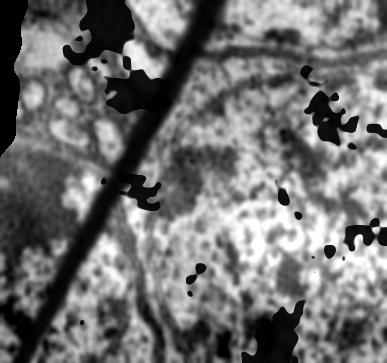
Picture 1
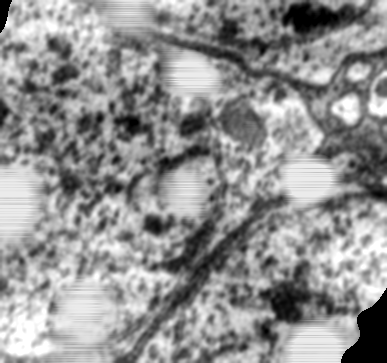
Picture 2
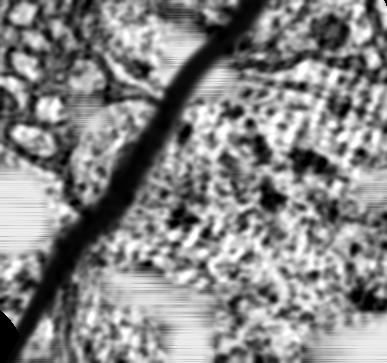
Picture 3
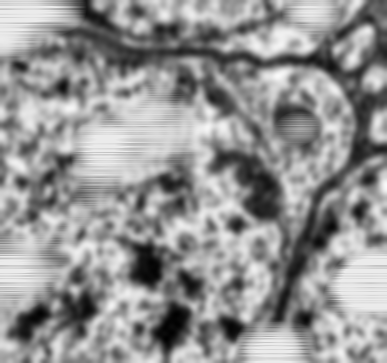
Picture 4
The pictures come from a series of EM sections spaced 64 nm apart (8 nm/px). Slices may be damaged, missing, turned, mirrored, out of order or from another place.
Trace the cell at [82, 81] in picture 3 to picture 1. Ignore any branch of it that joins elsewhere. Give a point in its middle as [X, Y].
[110, 146]

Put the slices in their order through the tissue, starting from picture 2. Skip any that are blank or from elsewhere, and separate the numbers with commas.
2, 3, 4, 1

